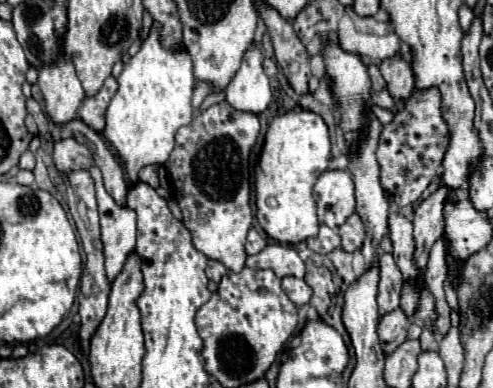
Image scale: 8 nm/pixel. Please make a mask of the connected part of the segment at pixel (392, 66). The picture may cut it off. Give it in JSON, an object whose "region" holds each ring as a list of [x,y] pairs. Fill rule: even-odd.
{"region":[[[399,56],[383,60],[379,70],[387,82],[387,90],[389,90],[391,98],[395,98],[397,102],[405,102],[413,94],[411,66],[407,62],[403,62]]]}

